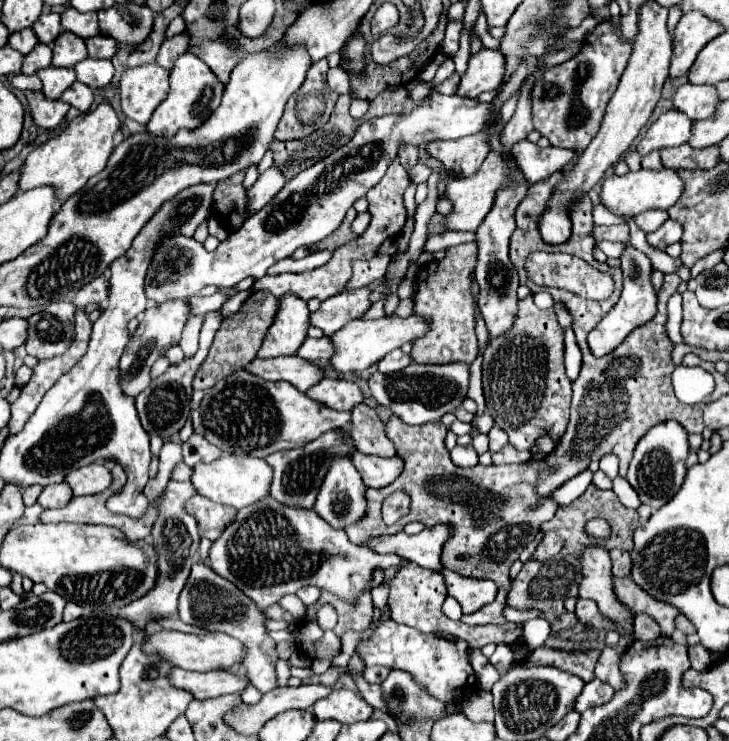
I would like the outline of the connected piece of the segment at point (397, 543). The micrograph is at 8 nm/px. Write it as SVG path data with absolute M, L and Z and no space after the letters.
M434 526L414 536L398 532L396 536L376 538L370 540L366 546L370 546L380 554L398 554L430 570L442 570L440 554L442 554L442 544L446 544L448 538L450 538L450 526Z

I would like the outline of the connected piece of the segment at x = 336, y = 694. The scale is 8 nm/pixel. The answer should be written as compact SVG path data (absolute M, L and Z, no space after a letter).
M334 690L330 696L316 702L312 712L318 720L334 718L340 724L354 724L360 720L370 720L374 708L352 690Z

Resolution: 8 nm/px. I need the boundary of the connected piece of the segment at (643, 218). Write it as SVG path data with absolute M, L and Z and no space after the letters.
M658 210L658 212L642 212L642 214L634 216L636 224L638 224L644 232L654 232L654 230L658 230L658 228L664 224L666 218L668 218L668 212L666 212L666 210Z

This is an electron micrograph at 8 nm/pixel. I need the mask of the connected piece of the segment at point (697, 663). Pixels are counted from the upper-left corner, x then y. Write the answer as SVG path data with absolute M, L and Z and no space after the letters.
M694 644L694 646L688 646L688 654L690 654L690 662L692 662L692 668L696 670L704 670L706 666L710 666L710 652L702 646L702 644Z

